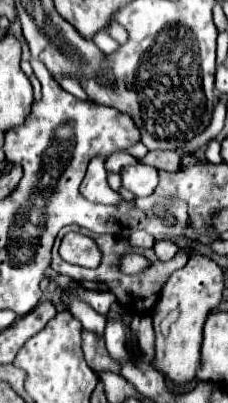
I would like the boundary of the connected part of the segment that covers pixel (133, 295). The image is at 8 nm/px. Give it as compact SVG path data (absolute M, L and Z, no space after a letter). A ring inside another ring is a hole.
M70 225L63 227L54 242L52 247L52 258L51 258L51 268L55 269L59 275L67 275L67 277L71 277L71 279L75 279L79 285L83 285L85 289L95 289L95 291L111 291L115 297L117 297L117 301L119 301L119 305L129 313L129 315L135 315L135 313L148 313L152 311L153 306L156 304L157 299L159 297L159 293L161 293L161 287L165 285L165 281L167 281L167 277L173 273L173 271L177 271L177 269L181 269L185 263L187 263L187 255L185 255L185 251L179 251L175 257L173 257L173 261L167 261L167 263L161 263L157 257L155 257L155 253L153 253L153 249L137 249L137 247L131 247L129 243L127 243L127 247L121 247L121 245L113 245L113 249L111 251L103 251L103 261L101 261L101 265L97 267L97 269L85 269L85 267L79 267L79 265L71 265L71 263L65 263L63 259L61 259L59 253L57 253L57 249L59 249L62 238L70 232ZM131 251L139 251L139 255L143 255L143 257L147 257L149 259L149 267L145 269L145 271L141 271L141 273L135 273L135 275L125 275L125 273L121 273L121 269L117 267L119 265L119 257L121 255L127 255L127 253L131 253Z

